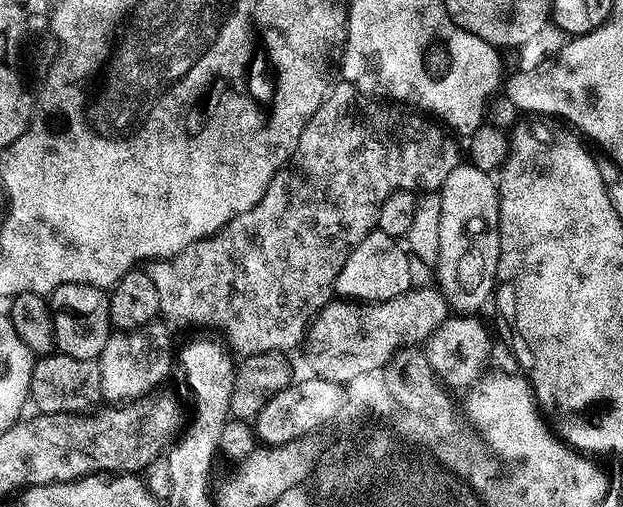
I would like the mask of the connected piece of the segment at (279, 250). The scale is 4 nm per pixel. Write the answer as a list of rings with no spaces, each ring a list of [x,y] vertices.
[[[334,84],[330,88],[323,103],[319,103],[319,111],[315,111],[315,115],[311,115],[311,119],[307,119],[307,127],[303,127],[303,135],[299,135],[299,143],[295,147],[291,159],[274,175],[271,183],[267,183],[267,191],[263,191],[263,199],[259,199],[259,203],[255,203],[255,207],[251,207],[251,211],[243,211],[243,215],[231,219],[231,223],[227,223],[218,233],[212,233],[210,237],[204,237],[201,241],[191,243],[191,247],[179,251],[174,257],[162,257],[159,261],[148,262],[147,272],[151,283],[155,285],[155,292],[161,308],[160,316],[166,317],[166,319],[164,318],[166,322],[174,321],[177,325],[194,325],[197,329],[214,329],[215,332],[225,336],[223,338],[224,344],[234,354],[241,357],[290,351],[289,349],[295,348],[296,345],[298,348],[309,328],[310,320],[316,317],[323,306],[334,300],[337,276],[343,263],[349,258],[349,253],[366,235],[374,232],[379,207],[383,203],[383,199],[400,189],[410,191],[418,191],[417,189],[440,190],[447,175],[451,171],[455,171],[455,167],[459,163],[457,145],[452,141],[454,138],[440,124],[434,123],[416,112],[402,111],[389,103],[374,103],[370,98],[358,93],[354,85],[340,84]]]

